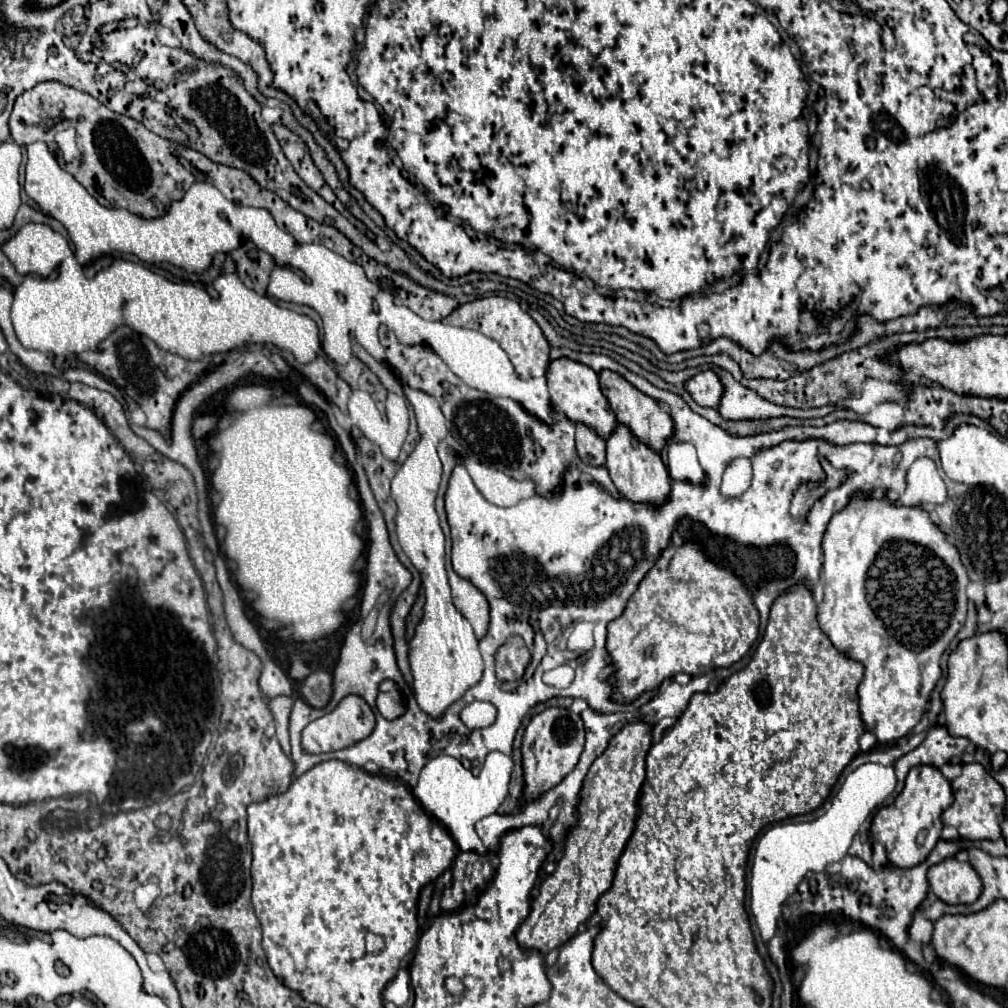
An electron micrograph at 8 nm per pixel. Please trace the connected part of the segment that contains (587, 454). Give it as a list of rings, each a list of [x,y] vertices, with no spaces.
[[[576,422],[576,450],[584,464],[590,466],[602,466],[606,460],[604,454],[604,438],[598,436],[598,432],[582,422]]]

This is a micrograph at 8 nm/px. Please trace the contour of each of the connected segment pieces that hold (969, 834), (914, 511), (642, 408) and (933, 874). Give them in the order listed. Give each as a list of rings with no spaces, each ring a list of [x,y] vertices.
[[[972,762],[964,764],[964,770],[958,778],[952,780],[954,802],[942,814],[942,822],[954,826],[962,838],[968,840],[996,840],[1000,838],[1000,816],[1006,804],[1006,794],[1002,786],[984,770],[982,764]]]
[[[856,492],[850,500],[850,504],[846,504],[846,508],[842,508],[842,512],[836,512],[832,516],[832,520],[828,522],[826,534],[824,534],[824,542],[822,542],[822,550],[824,550],[824,598],[818,604],[818,622],[822,632],[832,640],[832,644],[846,652],[850,658],[858,660],[864,664],[864,680],[858,686],[858,696],[860,696],[860,712],[862,712],[862,720],[866,724],[866,728],[874,730],[878,742],[882,744],[890,744],[894,740],[898,740],[900,736],[906,736],[922,718],[930,692],[934,690],[936,682],[942,676],[942,668],[940,668],[940,658],[944,654],[944,650],[948,648],[948,644],[952,642],[952,638],[958,634],[958,630],[964,624],[966,618],[966,606],[968,606],[968,598],[966,598],[966,586],[970,582],[966,566],[960,560],[960,554],[956,550],[954,544],[950,544],[946,540],[946,534],[932,522],[930,514],[918,506],[898,506],[896,502],[888,500],[888,498],[874,498],[868,492]]]
[[[602,370],[600,372],[600,388],[602,388],[602,394],[608,398],[616,418],[622,424],[626,424],[638,440],[648,444],[652,450],[660,452],[666,438],[672,434],[672,428],[674,428],[670,414],[656,400],[650,400],[650,396],[642,396],[642,392],[638,392],[638,388],[634,388],[624,376],[618,376],[618,372]]]
[[[946,858],[928,870],[934,894],[948,904],[970,904],[982,892],[982,882],[968,862]]]

